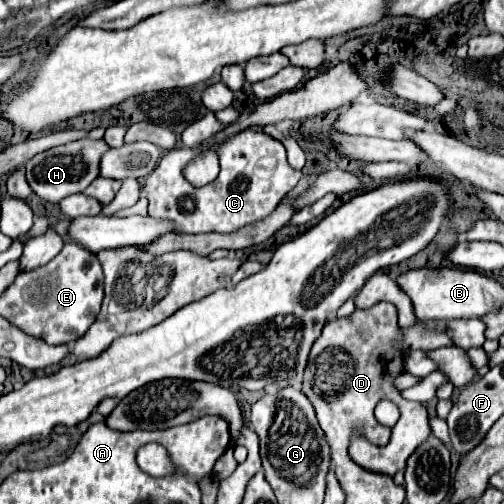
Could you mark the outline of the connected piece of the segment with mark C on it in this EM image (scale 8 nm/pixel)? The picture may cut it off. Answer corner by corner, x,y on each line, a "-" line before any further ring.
250,128
212,148
220,158
220,174
214,182
200,188
194,188
182,176
182,168
192,160
196,148
176,146
162,156
162,162
148,174
142,188
148,198
150,216
170,220
184,234
230,234
266,218
302,178
302,172
286,162
284,146
262,130

